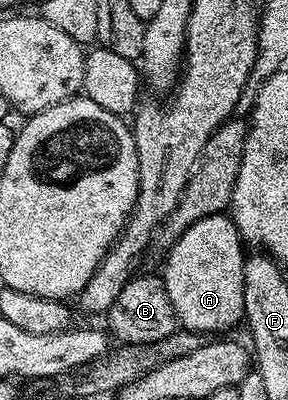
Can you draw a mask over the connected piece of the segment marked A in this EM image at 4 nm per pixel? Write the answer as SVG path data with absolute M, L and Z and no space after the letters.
M223 212L204 216L204 220L196 220L192 228L182 233L173 246L169 247L166 267L160 270L160 276L168 288L168 300L172 300L172 308L178 313L179 323L187 330L194 330L203 336L218 336L221 330L230 330L239 321L243 321L244 308L244 264L247 255L242 254L244 243L238 235L238 229L229 213Z

